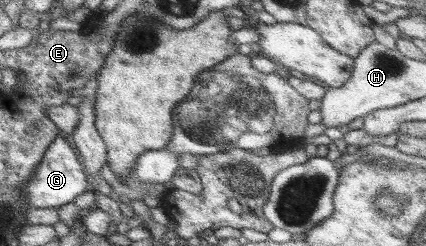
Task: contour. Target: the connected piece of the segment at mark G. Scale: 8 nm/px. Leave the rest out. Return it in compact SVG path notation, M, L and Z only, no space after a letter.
M59 135L55 138L55 141L44 153L39 168L33 172L33 178L23 186L23 190L24 198L28 201L30 207L37 209L57 209L72 202L77 195L90 191L83 165L69 141Z

